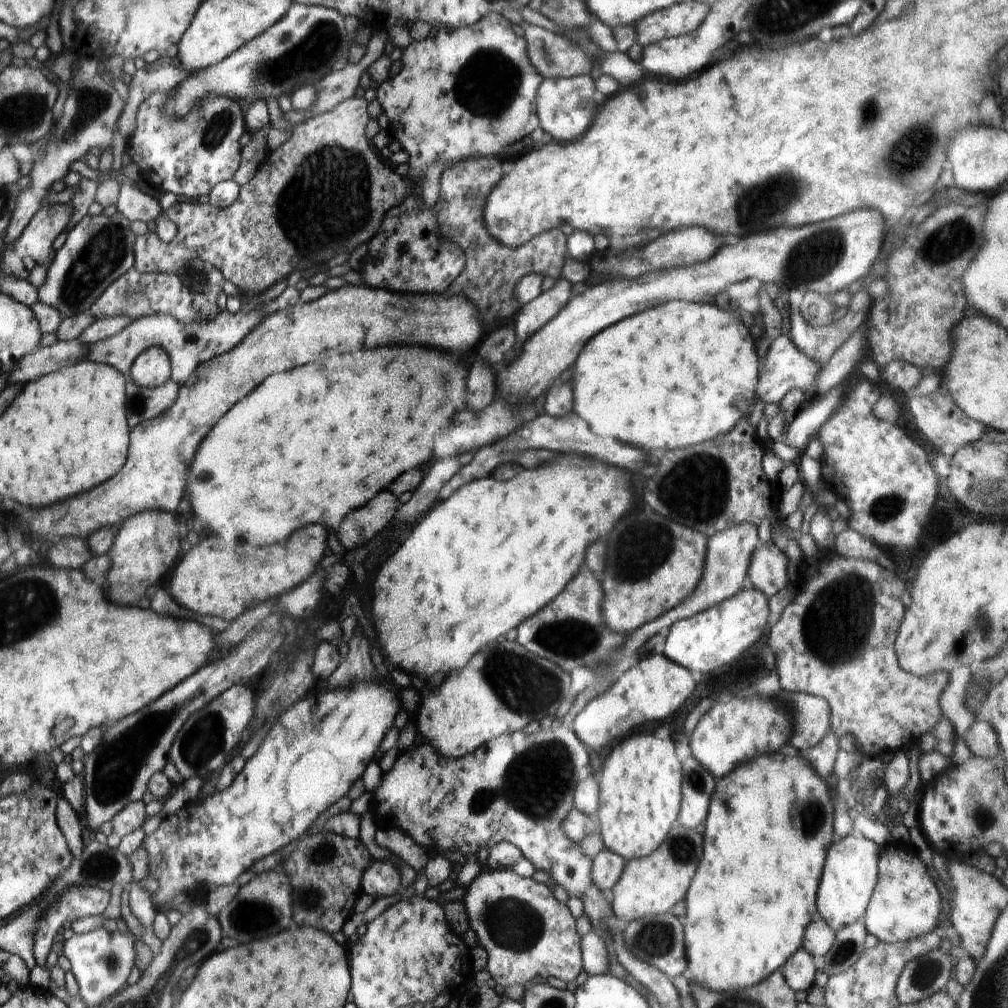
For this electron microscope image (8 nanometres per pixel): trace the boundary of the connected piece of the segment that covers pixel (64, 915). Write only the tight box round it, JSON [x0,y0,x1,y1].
[34,886,110,966]

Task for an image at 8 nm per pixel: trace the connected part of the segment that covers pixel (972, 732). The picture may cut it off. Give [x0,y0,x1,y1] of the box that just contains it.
[963,719,1000,758]

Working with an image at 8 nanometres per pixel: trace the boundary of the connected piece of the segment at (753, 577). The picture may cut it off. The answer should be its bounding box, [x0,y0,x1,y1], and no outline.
[748,541,791,599]

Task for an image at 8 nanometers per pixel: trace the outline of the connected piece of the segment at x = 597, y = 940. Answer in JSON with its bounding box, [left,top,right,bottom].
[581,930,611,975]

